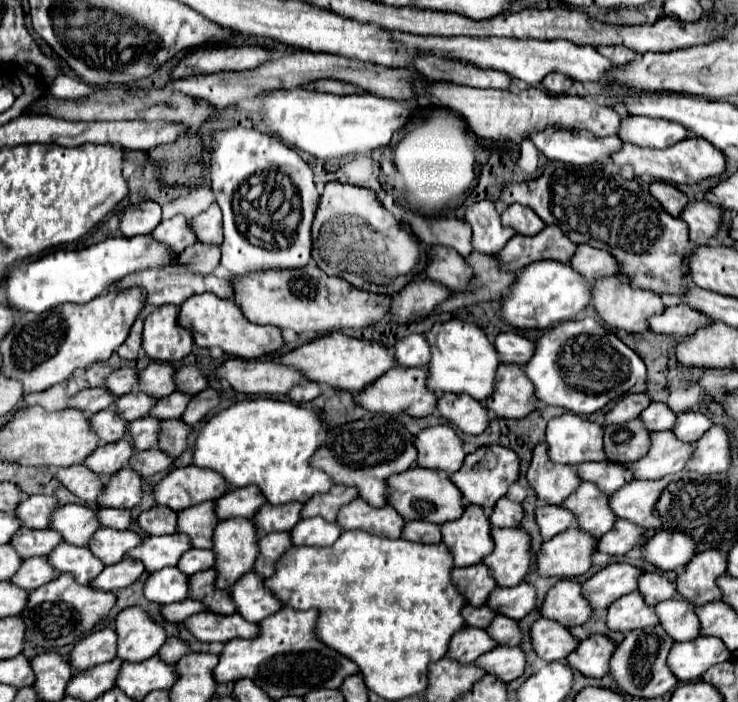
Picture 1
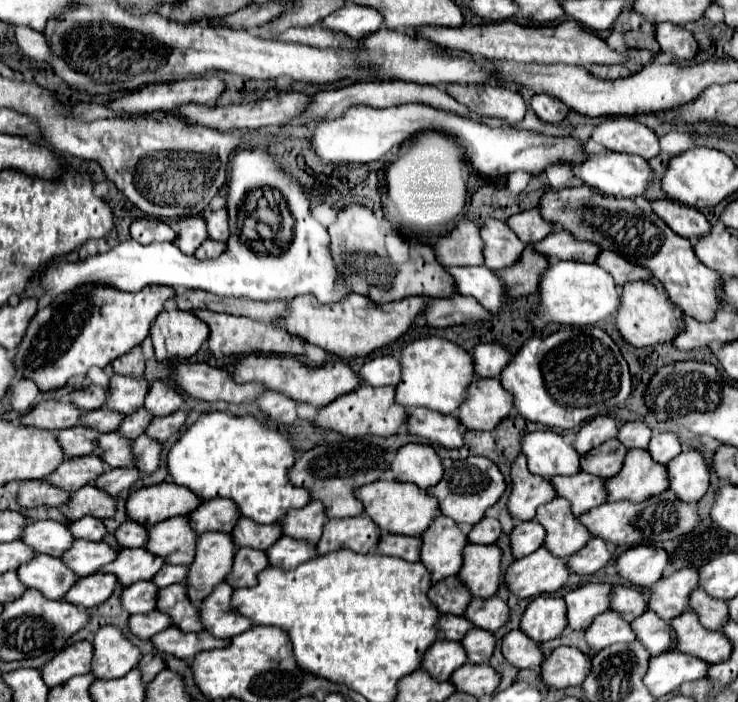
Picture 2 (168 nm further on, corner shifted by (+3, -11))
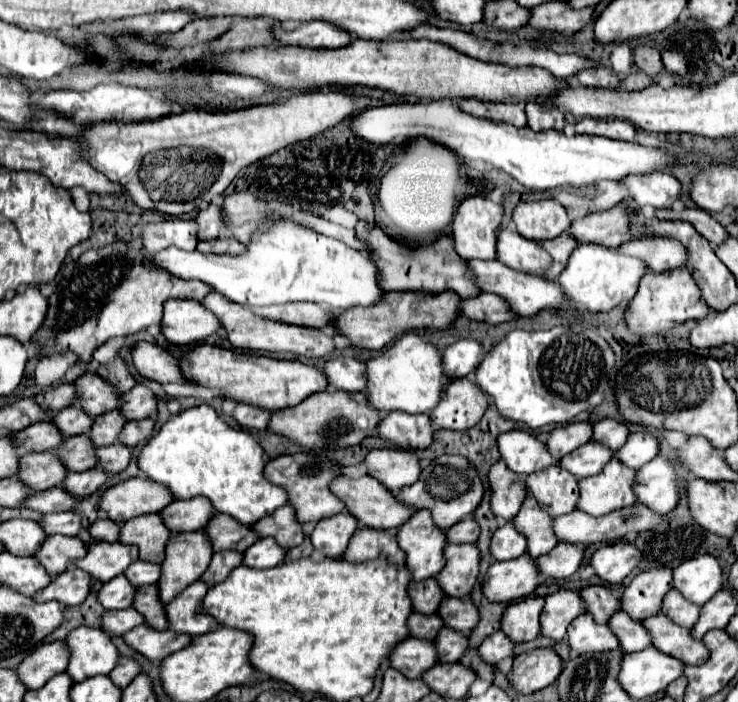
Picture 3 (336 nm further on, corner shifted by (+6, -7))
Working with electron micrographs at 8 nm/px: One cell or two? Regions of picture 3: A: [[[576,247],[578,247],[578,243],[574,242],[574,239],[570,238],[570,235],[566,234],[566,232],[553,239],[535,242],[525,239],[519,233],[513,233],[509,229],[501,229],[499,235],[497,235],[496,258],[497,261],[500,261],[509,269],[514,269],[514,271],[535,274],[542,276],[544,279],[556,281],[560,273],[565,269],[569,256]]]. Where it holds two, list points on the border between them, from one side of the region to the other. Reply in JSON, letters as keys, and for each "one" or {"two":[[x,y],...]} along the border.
{"A":{"two":[[540,242],[539,246],[549,256],[549,265],[542,275]]}}

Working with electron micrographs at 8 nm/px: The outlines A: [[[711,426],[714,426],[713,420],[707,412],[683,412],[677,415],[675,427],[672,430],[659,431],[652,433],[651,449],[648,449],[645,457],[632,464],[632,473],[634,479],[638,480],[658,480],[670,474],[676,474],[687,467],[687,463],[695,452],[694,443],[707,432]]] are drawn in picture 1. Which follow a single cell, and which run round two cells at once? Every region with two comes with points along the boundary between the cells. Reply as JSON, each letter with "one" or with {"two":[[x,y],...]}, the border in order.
{"A":{"two":[[671,430],[684,442],[693,443]]}}

